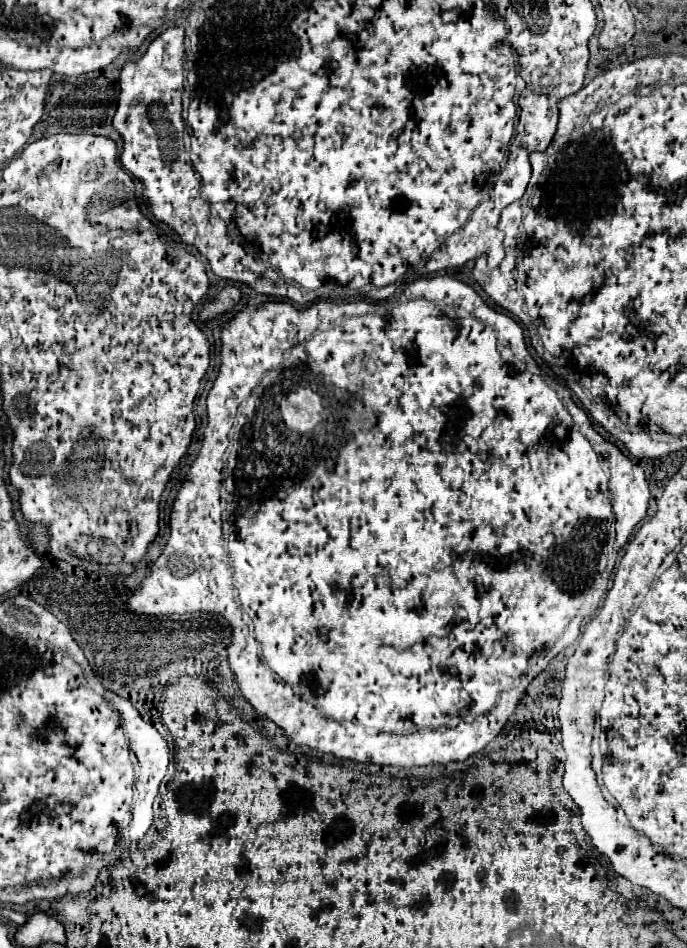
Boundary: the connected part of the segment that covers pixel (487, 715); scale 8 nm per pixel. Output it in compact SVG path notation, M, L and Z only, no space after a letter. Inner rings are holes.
M446 274L444 276L432 276L432 278L420 278L416 282L411 282L404 293L410 300L414 300L418 304L410 302L406 306L404 302L400 302L396 298L382 300L382 302L366 302L365 298L361 297L347 302L340 302L337 299L321 299L322 302L316 302L312 308L308 306L305 307L306 310L298 310L290 302L264 302L264 304L260 304L256 308L254 306L244 308L240 314L236 314L230 322L226 322L222 326L222 364L220 364L220 374L214 380L214 386L212 386L212 390L208 392L208 398L206 398L206 404L208 404L208 428L204 432L202 450L200 450L198 458L194 460L194 464L192 464L192 468L188 472L186 484L182 486L182 490L178 492L178 496L174 500L172 516L170 516L172 532L170 532L170 540L166 544L166 550L152 564L150 574L140 582L138 590L130 596L128 604L130 604L130 608L136 614L142 614L142 616L168 617L194 612L222 614L226 618L226 622L230 624L230 628L232 628L232 638L230 638L230 646L226 648L226 652L228 652L230 670L234 674L234 680L238 684L240 694L254 706L254 710L258 712L260 718L270 720L276 726L280 726L284 730L284 734L292 742L306 744L306 746L310 746L314 750L320 750L324 754L332 754L336 758L346 758L346 760L354 760L354 762L366 762L366 764L378 764L378 766L418 768L418 766L432 766L432 764L464 762L470 756L474 756L476 752L480 752L490 740L494 740L500 734L500 730L506 726L510 716L516 712L520 700L526 696L526 690L528 690L530 682L540 672L546 670L550 660L555 658L565 648L578 646L578 640L584 631L583 629L595 617L596 612L598 612L598 606L600 606L600 600L602 600L602 596L608 590L608 584L610 584L616 560L618 560L618 552L629 541L630 532L636 528L636 524L640 524L646 518L648 500L650 500L650 488L648 488L648 482L646 482L646 476L644 476L642 468L638 464L634 464L628 456L624 456L620 448L616 448L612 442L608 442L594 429L589 416L583 408L580 408L572 400L571 393L566 386L559 384L541 370L541 367L527 349L522 328L510 316L506 316L502 312L496 312L494 308L490 308L476 294L474 288L470 288L468 284L460 282L458 278L446 276ZM264 464L268 464L268 466L284 466L284 470L272 470L272 474L280 472L284 476L282 478L284 486L286 486L286 480L288 480L288 486L284 490L280 486L282 480L278 482L276 476L274 476L272 482L266 482L266 486L264 486L266 492L262 492L260 476L264 478ZM236 482L250 482L252 484L252 498L256 498L256 502L248 502L248 510L244 510L244 514L240 514L236 518L231 532L232 538L228 538L226 535L228 532L224 530L224 524L228 520L228 516L230 516L228 508L234 512L238 506L237 496L241 495L241 492L236 489ZM576 528L578 528L576 546L568 546L568 532L576 534Z

